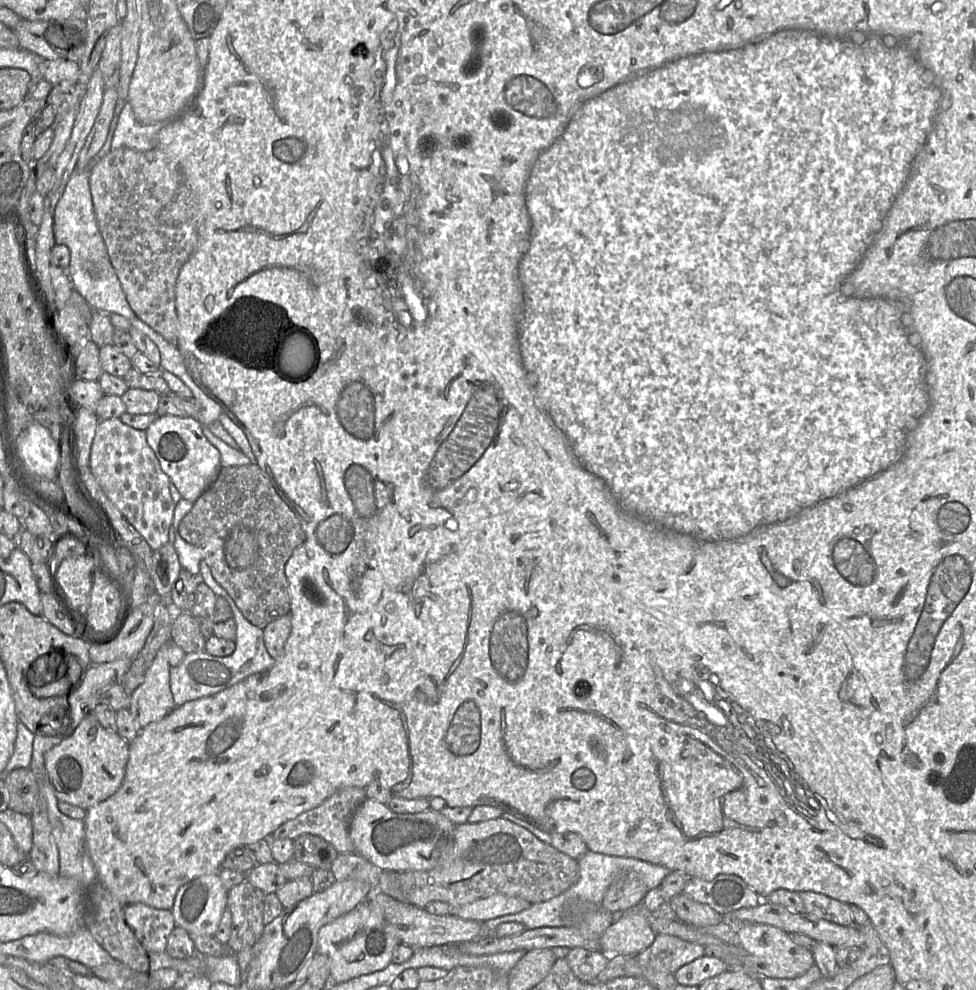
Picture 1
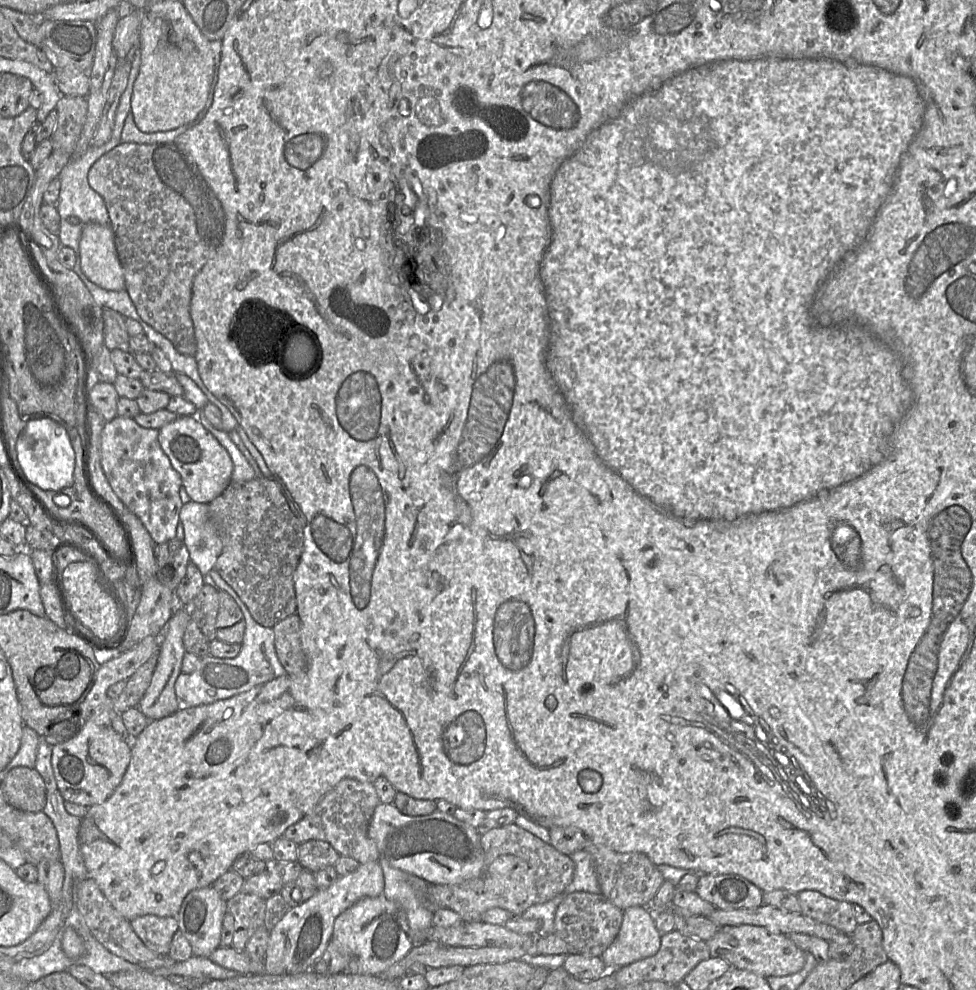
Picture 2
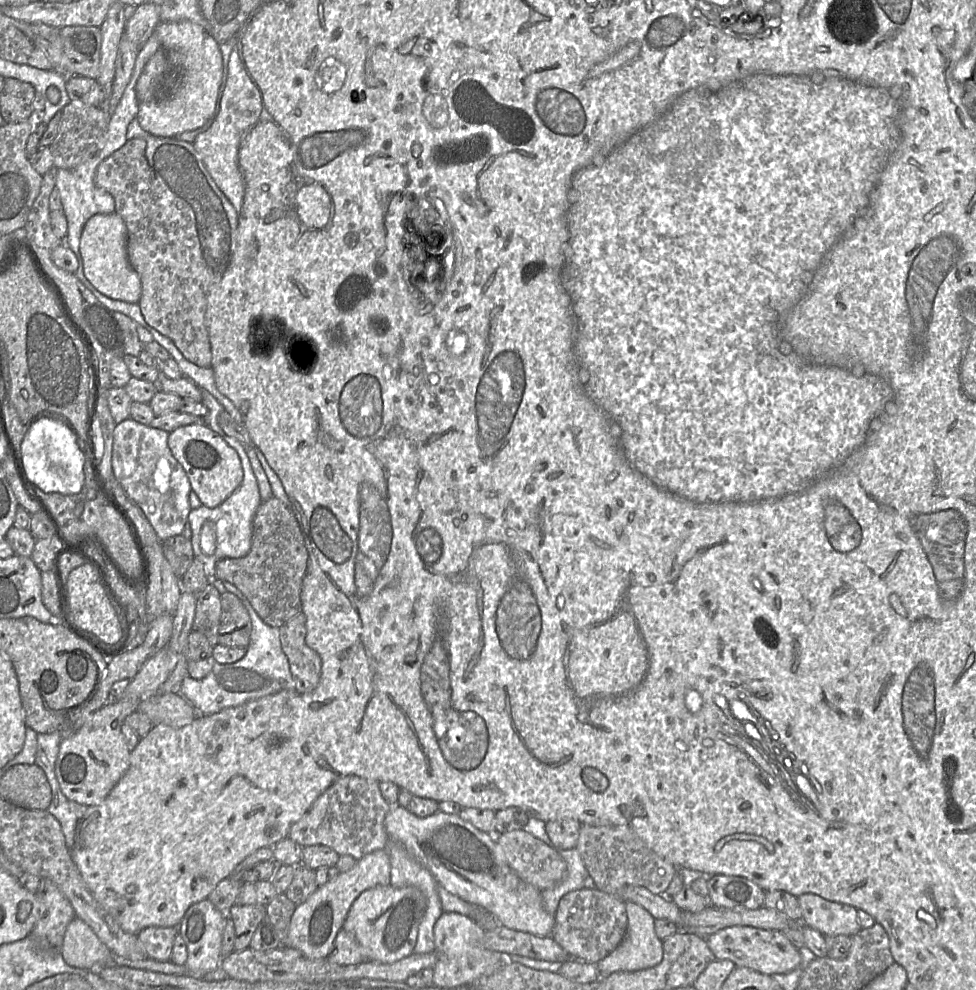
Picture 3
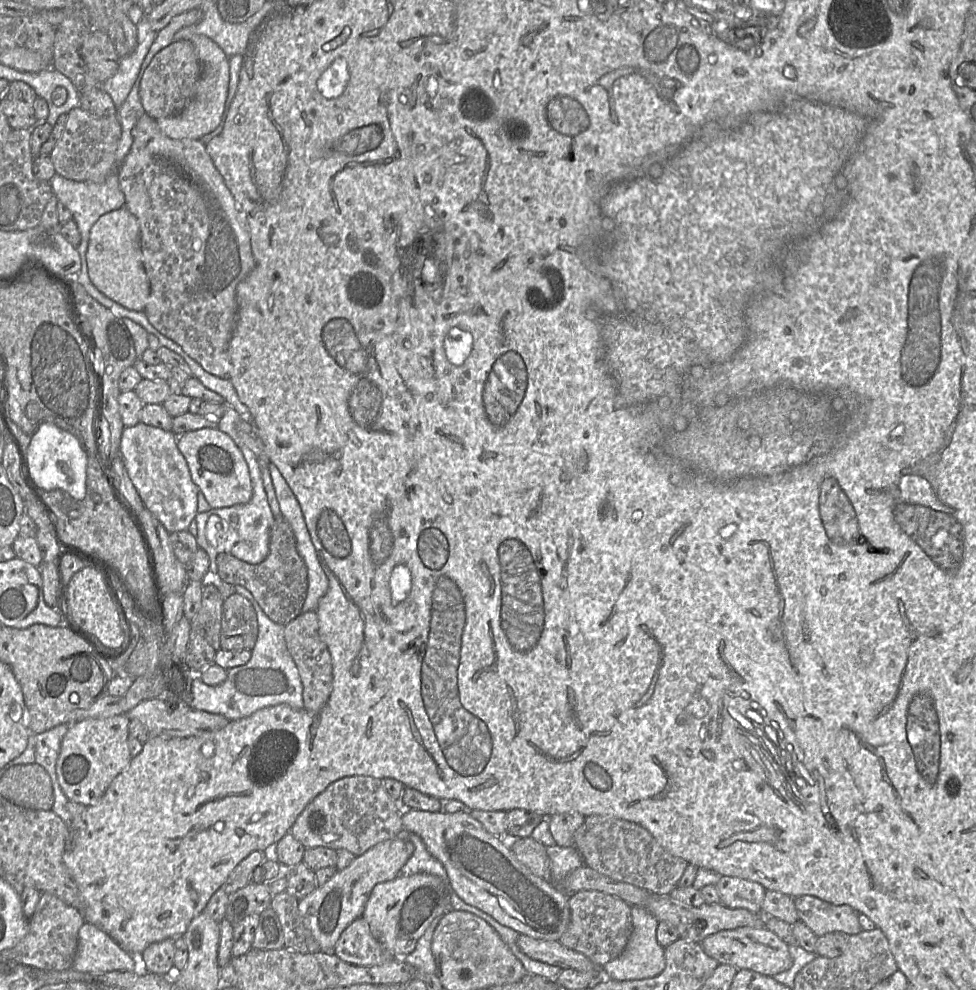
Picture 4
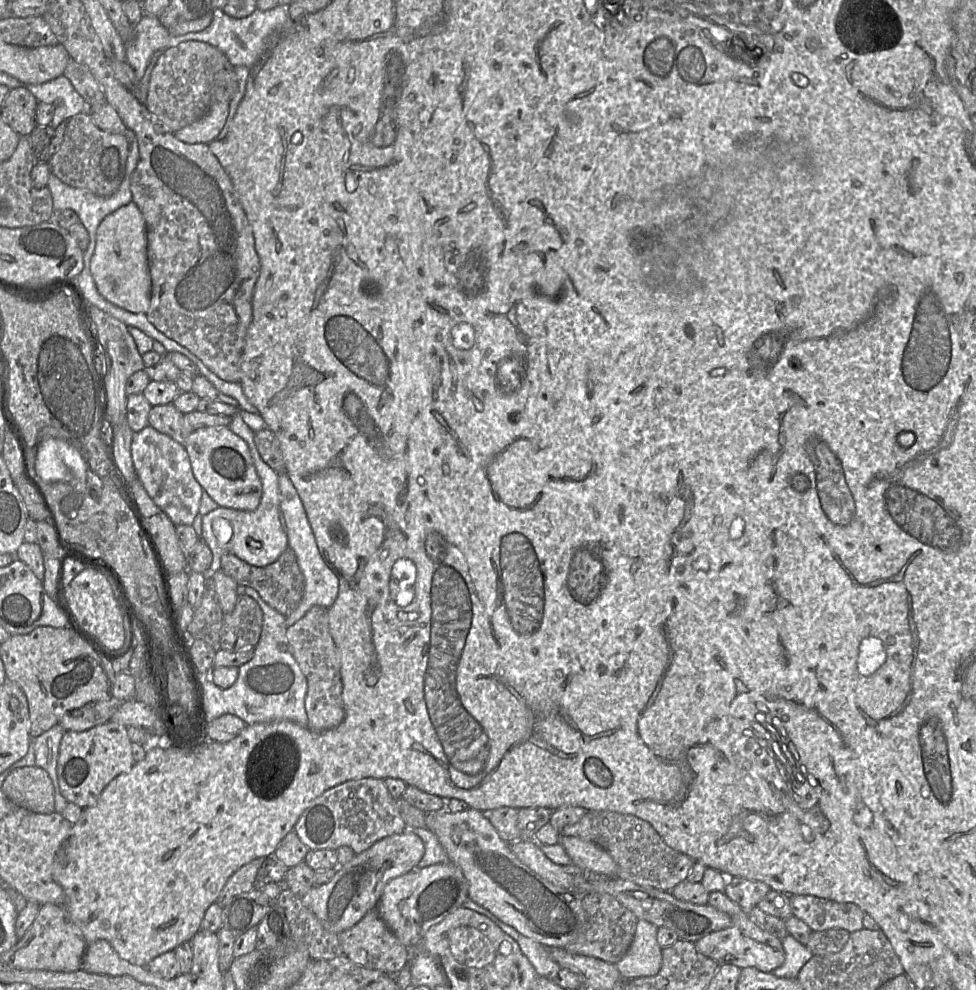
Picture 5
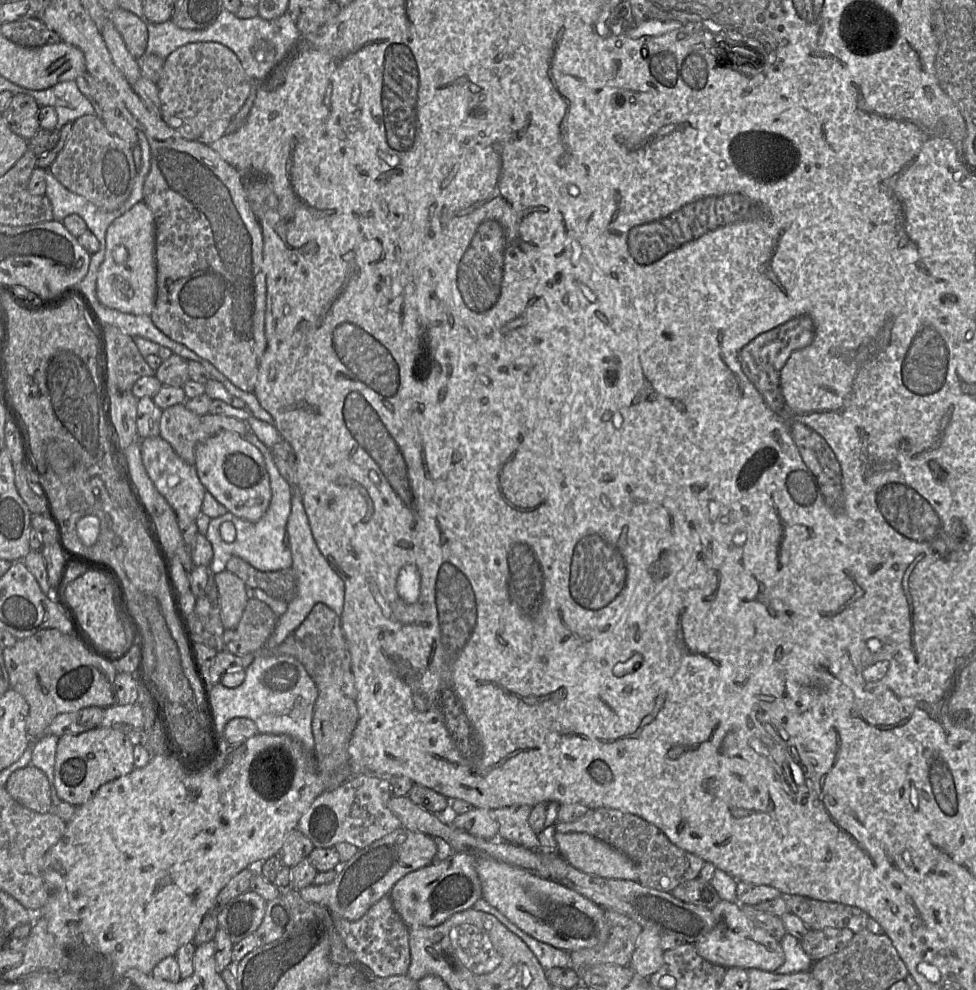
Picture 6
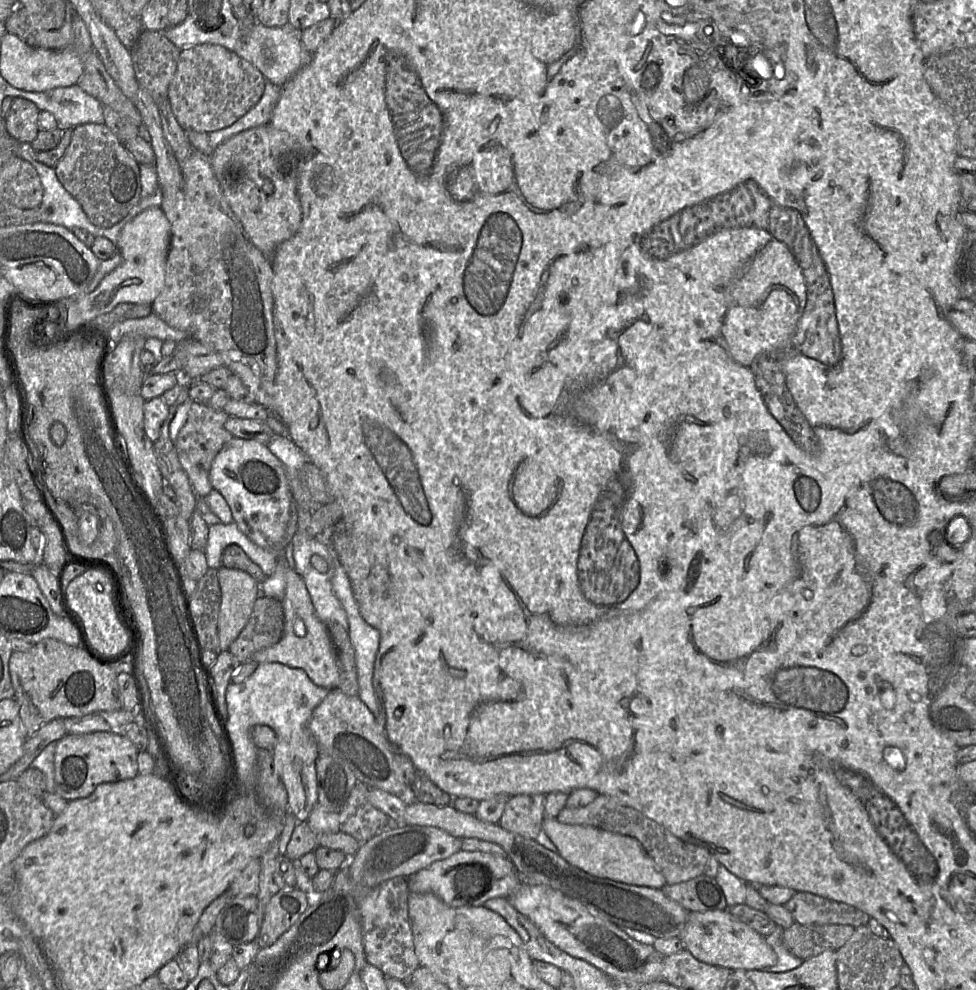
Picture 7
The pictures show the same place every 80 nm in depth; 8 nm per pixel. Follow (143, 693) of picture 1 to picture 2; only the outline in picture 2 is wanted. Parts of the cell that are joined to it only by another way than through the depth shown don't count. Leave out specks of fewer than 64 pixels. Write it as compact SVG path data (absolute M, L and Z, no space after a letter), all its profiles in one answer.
M177 605L173 616L163 628L157 664L150 685L138 705L138 708L149 720L158 720L169 716L183 706L175 693L175 682L182 673L182 661L186 653L183 636L190 620L190 607Z

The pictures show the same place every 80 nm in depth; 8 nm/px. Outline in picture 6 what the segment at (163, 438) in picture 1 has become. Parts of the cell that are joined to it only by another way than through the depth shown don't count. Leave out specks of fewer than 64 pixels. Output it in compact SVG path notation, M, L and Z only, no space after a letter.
M235 432L216 433L195 450L195 469L201 483L212 496L236 517L258 521L271 500L270 476L262 453Z

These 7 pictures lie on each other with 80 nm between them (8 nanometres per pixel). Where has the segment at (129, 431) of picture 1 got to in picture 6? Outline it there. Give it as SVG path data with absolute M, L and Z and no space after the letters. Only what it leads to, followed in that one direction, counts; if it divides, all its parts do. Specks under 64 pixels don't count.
M161 436L143 438L139 443L143 465L156 489L166 499L177 517L196 520L201 512L205 487L198 478L195 466L182 460Z

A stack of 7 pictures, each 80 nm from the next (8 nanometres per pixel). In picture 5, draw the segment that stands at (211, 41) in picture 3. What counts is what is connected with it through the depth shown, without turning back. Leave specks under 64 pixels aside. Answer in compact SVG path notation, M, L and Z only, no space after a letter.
M218 101L213 104L205 116L174 132L174 135L177 139L188 144L209 144L218 138L227 123L228 116L228 101Z

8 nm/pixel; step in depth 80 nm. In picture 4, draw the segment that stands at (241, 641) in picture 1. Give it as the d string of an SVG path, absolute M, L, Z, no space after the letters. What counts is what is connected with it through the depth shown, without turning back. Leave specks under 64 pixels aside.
M238 585L233 586L235 593L251 602L257 614L258 637L251 650L251 658L244 665L227 669L226 680L217 686L205 684L199 676L193 675L189 680L189 700L186 703L197 710L222 715L230 721L248 717L257 710L279 704L304 709L303 685L298 668L285 642L285 626L273 622L248 589Z

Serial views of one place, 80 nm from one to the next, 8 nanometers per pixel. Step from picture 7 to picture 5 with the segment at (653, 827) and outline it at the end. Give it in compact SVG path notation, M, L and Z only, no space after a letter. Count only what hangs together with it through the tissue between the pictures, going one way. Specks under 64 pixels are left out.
M587 811L578 822L565 826L561 835L579 837L603 848L616 862L617 877L662 891L683 882L695 863L688 855L670 848L648 822L634 815Z

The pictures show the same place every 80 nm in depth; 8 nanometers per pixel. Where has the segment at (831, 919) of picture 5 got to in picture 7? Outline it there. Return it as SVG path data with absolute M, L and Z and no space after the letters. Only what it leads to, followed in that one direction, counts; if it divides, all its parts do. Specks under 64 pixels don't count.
M796 892L783 906L802 925L844 924L857 928L867 926L870 919L867 913L853 906L807 892Z

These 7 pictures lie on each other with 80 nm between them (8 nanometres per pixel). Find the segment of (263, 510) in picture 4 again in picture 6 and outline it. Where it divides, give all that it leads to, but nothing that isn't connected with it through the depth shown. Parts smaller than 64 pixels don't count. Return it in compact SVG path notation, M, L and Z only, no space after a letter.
M251 430L242 437L254 445L264 457L270 476L271 500L267 511L256 522L236 517L229 511L211 519L205 537L213 549L213 558L208 566L209 571L213 574L226 570L226 563L232 556L240 557L263 572L282 570L292 566L292 556L286 533L286 525L291 512L291 486L277 470L270 449Z

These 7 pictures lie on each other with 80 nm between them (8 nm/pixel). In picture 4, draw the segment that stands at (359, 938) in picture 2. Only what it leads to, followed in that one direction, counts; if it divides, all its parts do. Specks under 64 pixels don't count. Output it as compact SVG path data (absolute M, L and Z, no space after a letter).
M418 873L410 876L398 876L391 881L377 884L365 905L362 918L371 929L372 934L397 958L402 958L411 953L419 938L424 934L434 919L442 917L451 911L450 886L441 878L428 874Z

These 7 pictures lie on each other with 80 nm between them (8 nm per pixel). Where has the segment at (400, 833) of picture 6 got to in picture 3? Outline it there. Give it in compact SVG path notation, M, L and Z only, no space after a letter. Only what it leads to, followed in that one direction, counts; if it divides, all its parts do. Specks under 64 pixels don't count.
M376 850L357 860L350 870L340 873L333 880L319 886L305 902L296 907L291 918L286 947L301 951L311 959L327 957L353 902L367 889L390 885L390 870L391 864L387 851Z

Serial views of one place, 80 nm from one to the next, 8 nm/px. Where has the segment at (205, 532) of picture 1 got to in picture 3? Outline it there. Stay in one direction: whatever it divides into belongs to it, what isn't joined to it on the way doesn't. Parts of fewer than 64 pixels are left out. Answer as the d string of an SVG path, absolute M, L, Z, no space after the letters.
M273 496L269 500L263 501L256 512L249 553L241 558L222 558L218 560L216 577L237 587L266 624L279 628L294 616L302 613L301 589L307 564L308 551L300 523L293 511Z

